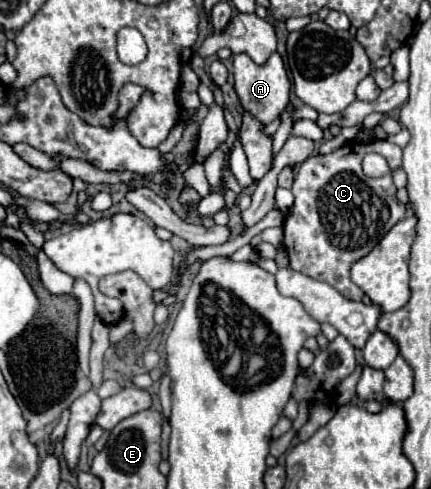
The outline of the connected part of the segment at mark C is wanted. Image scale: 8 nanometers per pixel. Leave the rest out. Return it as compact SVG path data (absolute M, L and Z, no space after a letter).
M377 138L345 144L331 154L315 154L297 168L293 182L295 204L283 222L283 246L289 254L291 268L331 284L351 300L361 300L365 296L363 290L349 278L351 264L369 254L377 242L405 218L407 210L405 204L399 204L395 198L397 190L391 174L381 178L367 178L363 174L361 160L369 152L381 154L391 168L401 166L403 150L389 140Z

